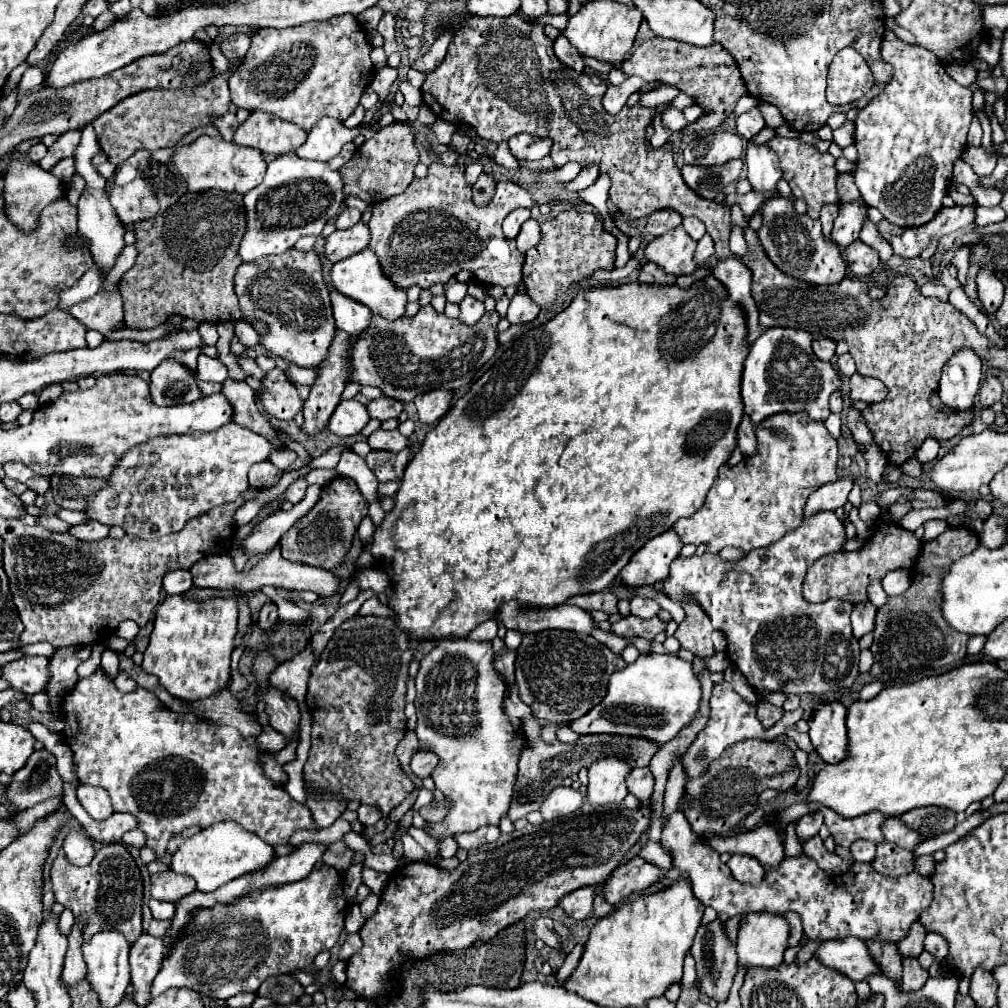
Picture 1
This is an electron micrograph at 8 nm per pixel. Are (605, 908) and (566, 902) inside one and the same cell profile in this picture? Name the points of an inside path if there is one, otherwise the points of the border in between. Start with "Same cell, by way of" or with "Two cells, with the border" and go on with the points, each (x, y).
Two cells, with the border (592, 917), (591, 914), (593, 913), (594, 898), (598, 892)

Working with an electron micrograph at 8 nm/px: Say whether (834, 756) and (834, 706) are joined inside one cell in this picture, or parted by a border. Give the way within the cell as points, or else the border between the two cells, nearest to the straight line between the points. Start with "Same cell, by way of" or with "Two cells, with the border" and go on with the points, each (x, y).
Same cell, by way of (833, 747), (839, 714)

